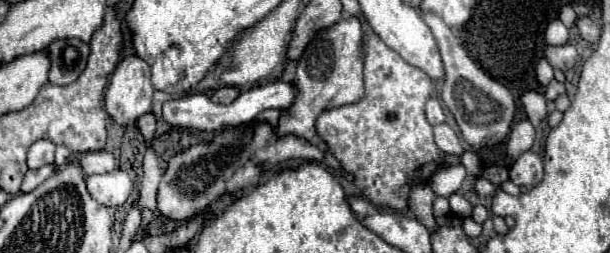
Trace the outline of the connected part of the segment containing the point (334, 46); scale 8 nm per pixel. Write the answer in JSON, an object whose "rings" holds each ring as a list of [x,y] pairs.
{"rings":[[[352,16],[342,18],[340,22],[332,24],[326,30],[320,30],[312,38],[312,42],[306,46],[298,62],[296,78],[292,82],[296,86],[296,102],[292,102],[292,106],[288,106],[284,114],[280,116],[280,122],[276,126],[278,136],[294,134],[298,138],[306,138],[310,144],[328,152],[328,144],[316,134],[316,118],[326,108],[332,110],[336,106],[360,102],[360,98],[364,96],[364,84],[362,84],[362,64],[364,62],[362,62],[360,42],[362,42],[360,20]]]}

